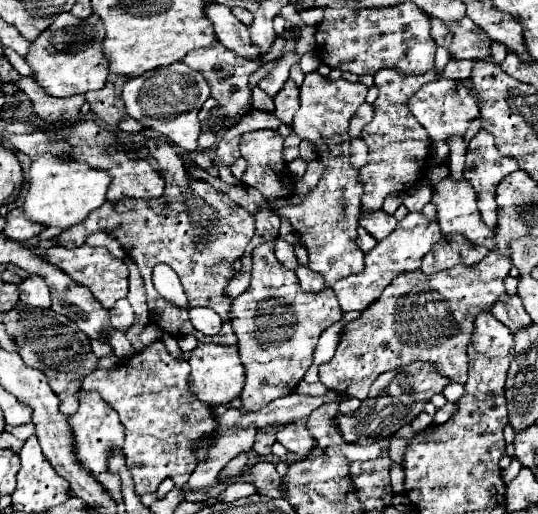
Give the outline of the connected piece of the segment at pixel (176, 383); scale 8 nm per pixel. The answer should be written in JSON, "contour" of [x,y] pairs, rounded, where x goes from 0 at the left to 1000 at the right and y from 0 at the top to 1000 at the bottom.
{"contour":[[[299,661],[288,669],[277,669],[270,681],[247,689],[243,696],[221,704],[217,716],[210,720],[177,720],[154,739],[154,759],[177,759],[188,770],[188,759],[195,759],[191,778],[221,805],[225,825],[232,829],[232,864],[229,864],[229,883],[232,883],[232,903],[243,914],[247,938],[251,938],[251,957],[258,965],[273,957],[292,957],[292,946],[307,934],[318,930],[329,949],[351,953],[348,934],[355,918],[362,914],[366,887],[362,887],[362,864],[381,852],[396,848],[403,825],[396,813],[396,798],[388,786],[374,786],[355,763],[351,763],[351,704],[340,696],[322,696]]]}

